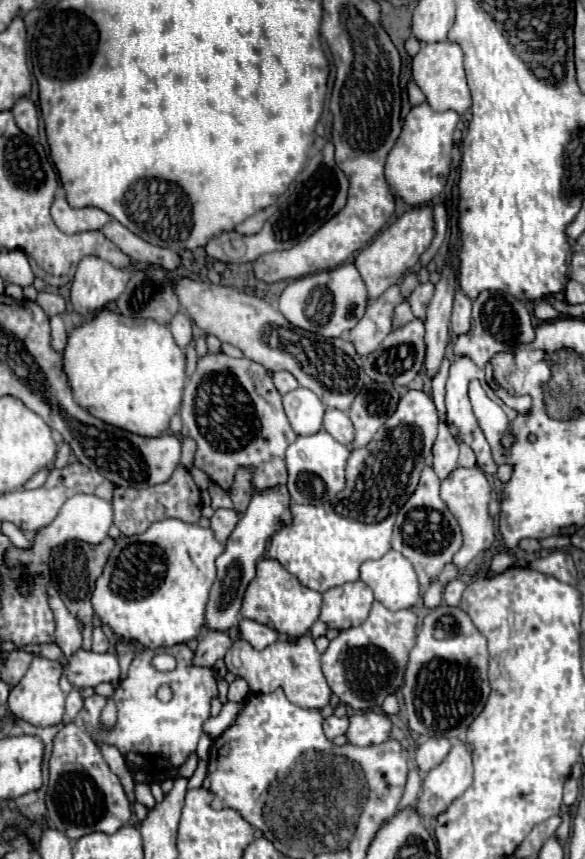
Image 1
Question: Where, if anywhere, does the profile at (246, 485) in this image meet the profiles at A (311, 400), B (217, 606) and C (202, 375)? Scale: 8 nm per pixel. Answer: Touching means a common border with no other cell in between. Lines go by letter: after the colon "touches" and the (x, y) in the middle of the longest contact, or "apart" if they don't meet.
A: apart
B: touches (251, 499)
C: touches (252, 480)

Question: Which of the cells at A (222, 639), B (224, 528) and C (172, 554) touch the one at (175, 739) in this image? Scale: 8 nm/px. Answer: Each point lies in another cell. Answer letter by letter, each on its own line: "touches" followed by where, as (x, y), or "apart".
A: touches (197, 666)
B: apart
C: touches (162, 647)

